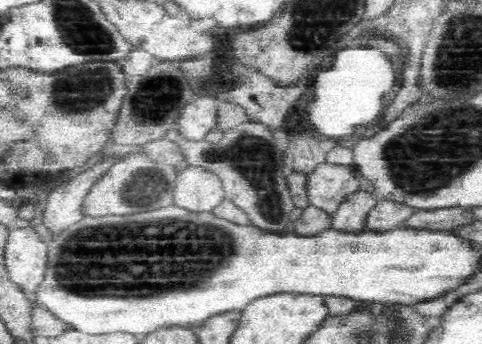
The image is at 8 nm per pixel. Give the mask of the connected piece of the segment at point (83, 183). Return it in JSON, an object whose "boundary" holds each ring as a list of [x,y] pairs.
{"boundary":[[[116,161],[95,165],[75,177],[65,188],[57,189],[47,195],[45,209],[42,210],[43,217],[40,217],[39,225],[43,226],[53,237],[57,237],[84,219],[83,211],[80,211],[80,203],[87,195],[87,189]]]}

